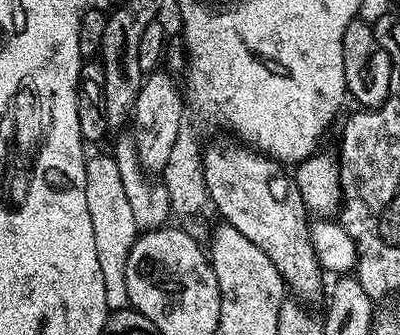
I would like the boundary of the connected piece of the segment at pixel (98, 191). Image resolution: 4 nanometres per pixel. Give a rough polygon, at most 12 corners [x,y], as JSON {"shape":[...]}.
{"shape":[[111,155],[86,160],[84,192],[110,310],[128,306],[139,232]]}

